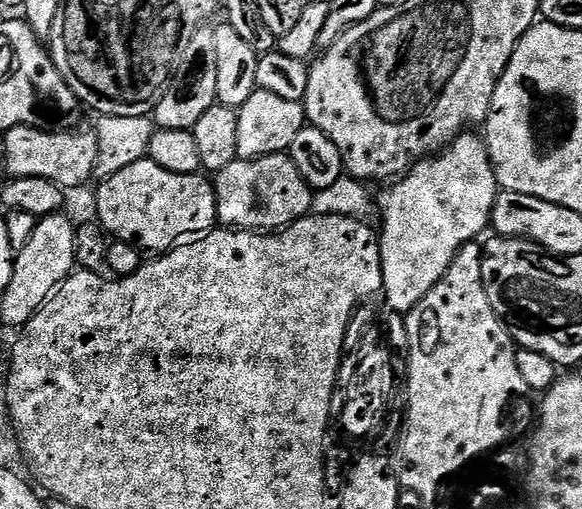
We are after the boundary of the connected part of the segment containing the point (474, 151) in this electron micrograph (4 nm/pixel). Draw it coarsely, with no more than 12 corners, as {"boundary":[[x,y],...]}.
{"boundary":[[481,134],[380,199],[382,290],[410,312],[490,227]]}

